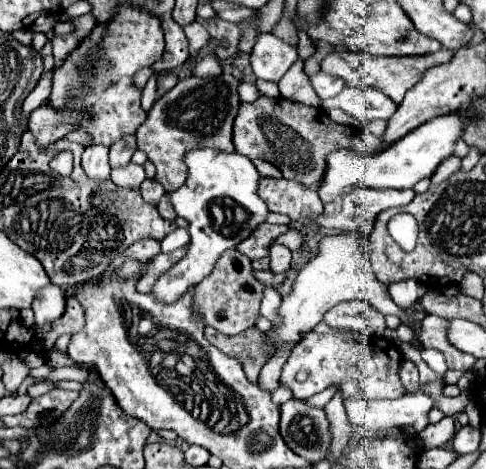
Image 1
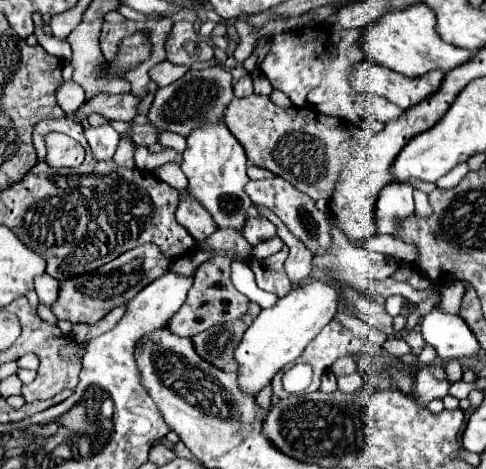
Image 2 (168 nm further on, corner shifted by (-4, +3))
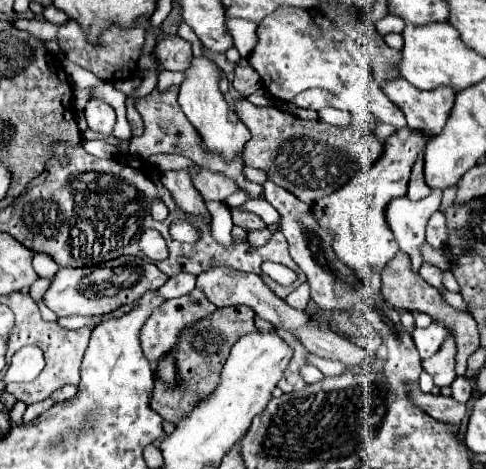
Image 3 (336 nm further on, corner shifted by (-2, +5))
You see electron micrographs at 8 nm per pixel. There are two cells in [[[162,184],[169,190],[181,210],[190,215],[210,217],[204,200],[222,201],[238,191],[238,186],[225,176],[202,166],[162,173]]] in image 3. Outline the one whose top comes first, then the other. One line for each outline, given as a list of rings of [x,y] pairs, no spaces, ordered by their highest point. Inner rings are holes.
[[[202,166],[188,168],[189,175],[204,200],[222,201],[238,191],[238,186],[225,176],[210,172]]]
[[[188,169],[168,170],[162,173],[162,184],[169,190],[181,210],[190,215],[210,217],[200,192],[189,175]]]

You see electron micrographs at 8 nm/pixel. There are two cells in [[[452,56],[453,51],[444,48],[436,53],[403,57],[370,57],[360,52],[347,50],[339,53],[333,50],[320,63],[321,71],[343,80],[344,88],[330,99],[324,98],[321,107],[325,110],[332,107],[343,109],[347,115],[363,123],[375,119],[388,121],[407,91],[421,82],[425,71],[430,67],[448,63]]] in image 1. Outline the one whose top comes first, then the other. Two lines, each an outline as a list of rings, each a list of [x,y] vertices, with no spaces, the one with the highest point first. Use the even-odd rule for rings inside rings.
[[[444,48],[436,53],[403,57],[370,57],[360,52],[354,53],[347,50],[339,53],[333,50],[320,64],[321,71],[340,78],[343,80],[344,86],[365,87],[381,91],[399,106],[407,91],[421,82],[427,69],[448,63],[452,56],[453,51]]]
[[[344,86],[341,92],[332,96],[330,99],[324,98],[321,103],[323,109],[343,109],[343,111],[359,119],[363,123],[382,119],[388,121],[397,110],[397,104],[393,103],[383,92],[365,87]]]

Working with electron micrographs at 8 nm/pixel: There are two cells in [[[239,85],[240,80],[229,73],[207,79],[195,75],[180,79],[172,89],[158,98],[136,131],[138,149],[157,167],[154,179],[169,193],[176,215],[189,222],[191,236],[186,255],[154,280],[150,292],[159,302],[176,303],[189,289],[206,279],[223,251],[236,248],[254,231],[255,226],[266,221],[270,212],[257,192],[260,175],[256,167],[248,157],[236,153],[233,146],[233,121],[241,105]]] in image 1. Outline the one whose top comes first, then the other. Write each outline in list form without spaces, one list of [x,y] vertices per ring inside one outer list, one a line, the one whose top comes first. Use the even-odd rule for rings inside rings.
[[[222,73],[217,77],[207,77],[207,79],[190,75],[180,79],[172,89],[158,98],[158,101],[147,112],[146,118],[136,131],[136,143],[138,149],[143,151],[146,158],[157,167],[157,175],[154,179],[163,185],[165,192],[177,191],[187,180],[187,166],[185,166],[184,158],[191,149],[211,147],[221,151],[234,151],[233,121],[241,105],[238,92],[239,85],[240,80],[229,73]]]
[[[211,147],[191,149],[186,153],[187,180],[177,191],[170,192],[169,198],[176,215],[189,222],[190,244],[186,255],[154,280],[150,290],[154,299],[166,304],[176,303],[189,289],[207,278],[223,251],[236,248],[255,226],[266,221],[270,211],[259,198],[260,175],[251,161],[235,150],[227,152]]]

